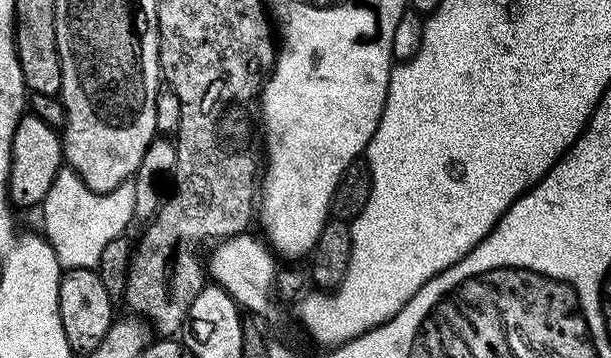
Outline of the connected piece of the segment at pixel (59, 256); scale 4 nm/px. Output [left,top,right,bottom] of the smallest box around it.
[41,166,137,269]

